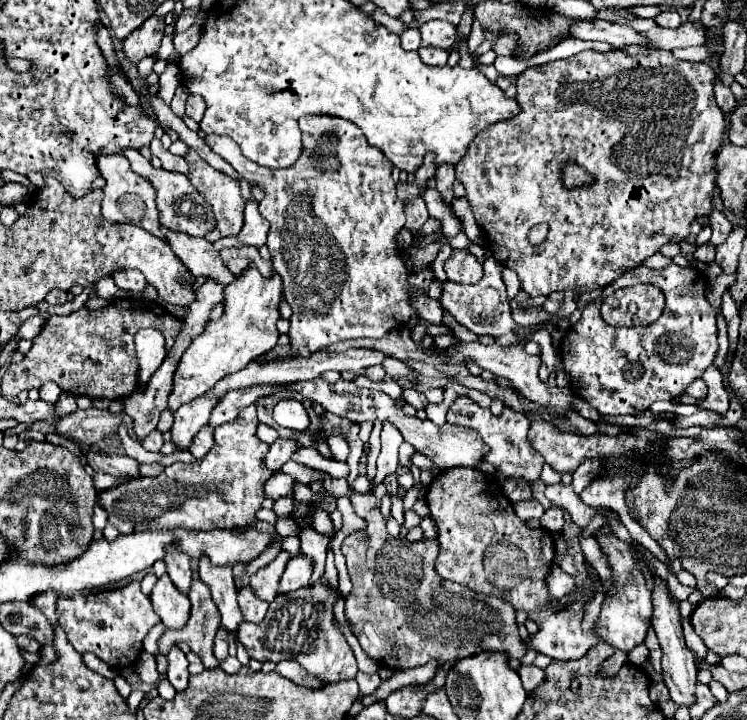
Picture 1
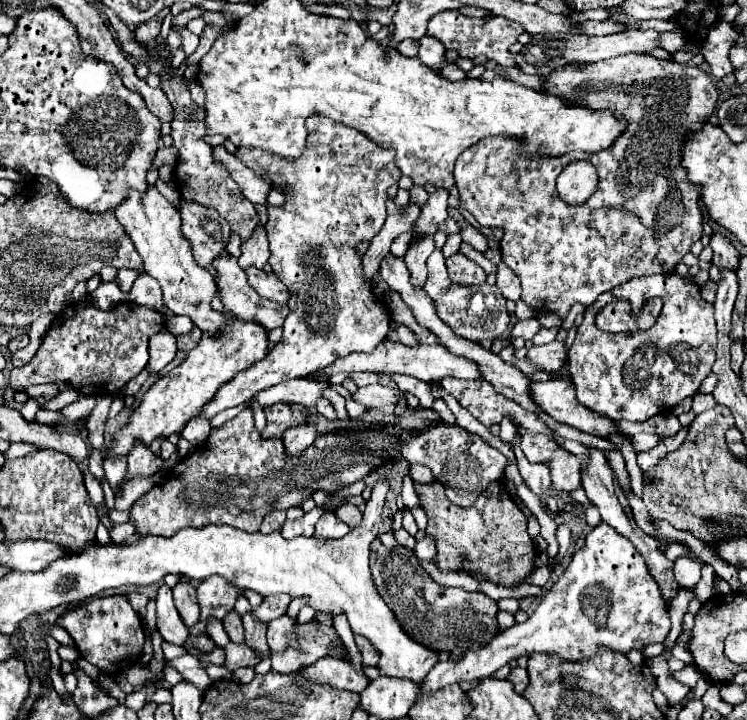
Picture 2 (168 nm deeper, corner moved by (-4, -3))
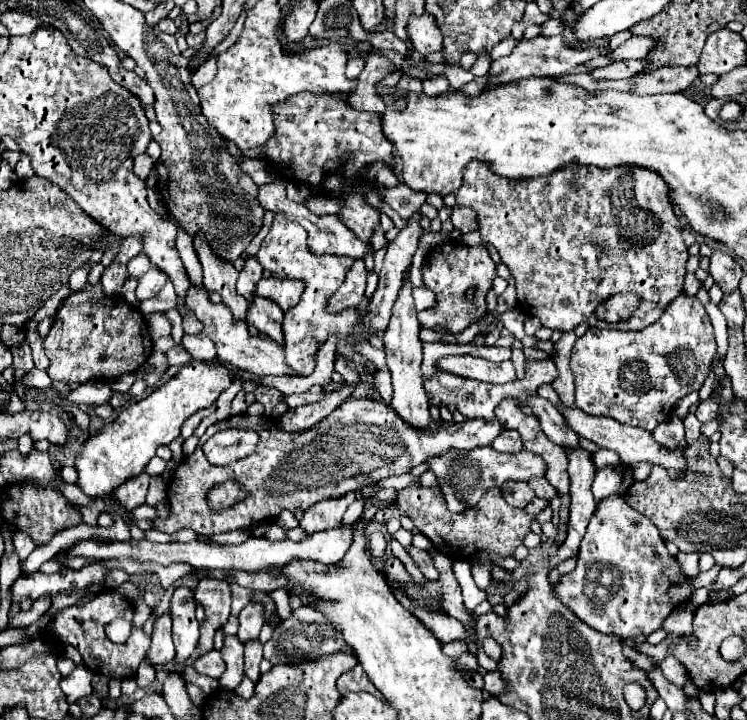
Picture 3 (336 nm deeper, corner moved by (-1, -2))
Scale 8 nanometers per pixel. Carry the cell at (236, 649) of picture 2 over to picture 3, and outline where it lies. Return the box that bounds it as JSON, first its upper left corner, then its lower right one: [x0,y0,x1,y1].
[194,650,226,678]

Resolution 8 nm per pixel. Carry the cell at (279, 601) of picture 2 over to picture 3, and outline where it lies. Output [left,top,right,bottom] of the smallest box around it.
[236,604,264,644]

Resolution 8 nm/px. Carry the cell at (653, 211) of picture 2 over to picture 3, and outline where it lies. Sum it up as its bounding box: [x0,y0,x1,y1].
[456,162,688,332]

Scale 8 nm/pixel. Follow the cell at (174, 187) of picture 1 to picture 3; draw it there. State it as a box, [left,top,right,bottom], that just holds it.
[194,234,248,320]

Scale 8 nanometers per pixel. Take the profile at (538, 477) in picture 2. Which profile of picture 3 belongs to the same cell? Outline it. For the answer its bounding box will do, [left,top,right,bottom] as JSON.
[528,478,556,500]

